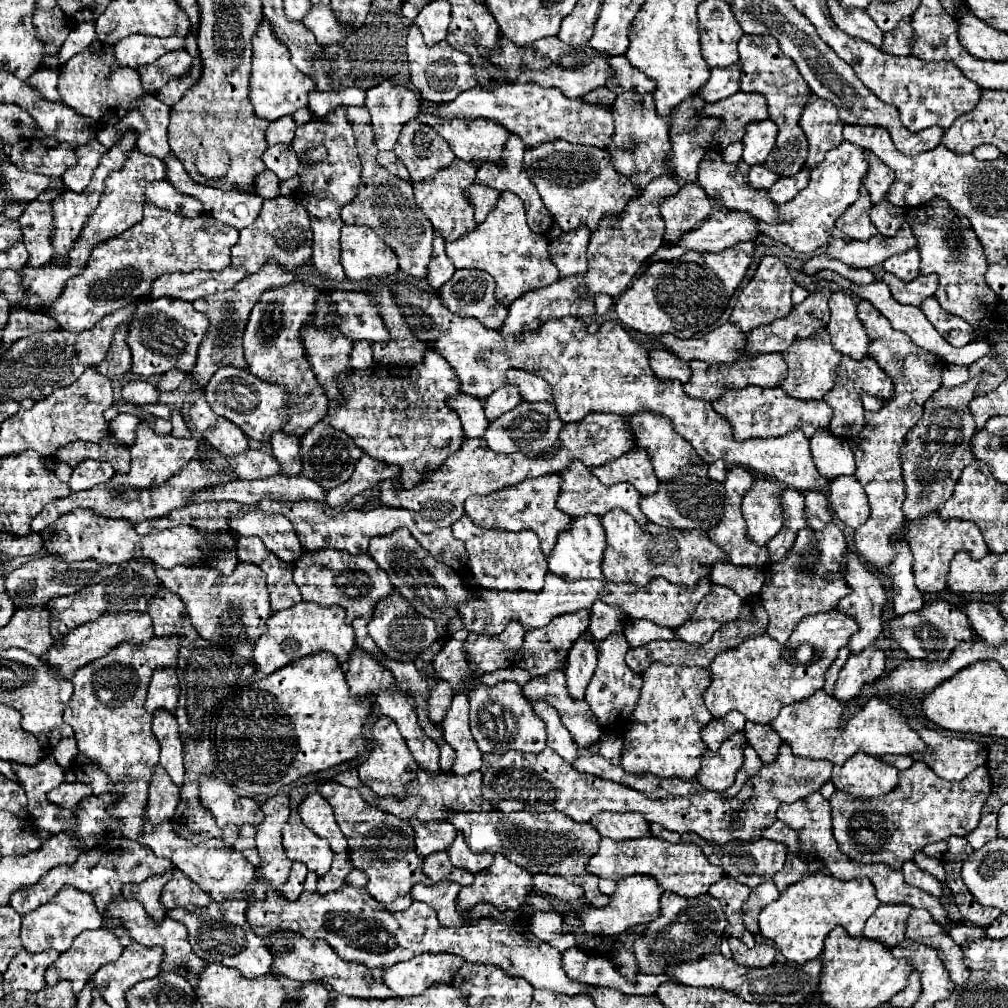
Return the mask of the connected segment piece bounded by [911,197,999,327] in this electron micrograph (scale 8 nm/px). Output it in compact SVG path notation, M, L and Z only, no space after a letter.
M933 197L931 201L927 201L927 205L921 207L921 211L927 215L927 221L913 219L913 225L911 225L913 235L917 239L919 253L921 253L921 275L937 273L939 289L937 289L935 297L937 297L939 305L947 313L959 315L969 325L977 327L979 321L989 319L993 315L993 311L997 309L997 301L999 301L999 297L993 293L993 289L985 281L989 263L983 253L983 245L981 245L979 237L975 235L975 229L957 227L957 223L953 223L953 221L961 221L961 217L949 205L947 199Z

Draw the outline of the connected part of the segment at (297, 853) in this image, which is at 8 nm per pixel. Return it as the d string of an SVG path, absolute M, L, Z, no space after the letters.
M293 789L291 791L291 803L293 803L293 815L287 819L283 827L283 847L291 861L301 861L307 865L309 871L317 873L317 877L323 877L333 859L333 851L329 843L321 837L317 837L311 829L307 829L299 817L297 805L305 799L305 791Z

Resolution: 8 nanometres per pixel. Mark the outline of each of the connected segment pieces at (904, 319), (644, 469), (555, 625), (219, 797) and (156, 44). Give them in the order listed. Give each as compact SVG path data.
M819 271L819 273L815 273L813 277L815 277L815 279L823 279L823 281L835 281L837 285L841 285L841 289L845 289L845 291L851 289L853 295L871 301L871 303L873 303L873 305L875 305L875 307L877 307L877 309L889 319L889 323L893 325L893 329L907 333L907 335L911 337L911 341L913 341L917 347L921 347L921 349L925 349L925 351L931 351L931 353L939 355L939 357L941 357L943 361L947 361L947 363L955 363L955 365L971 365L973 361L977 361L977 359L981 359L981 357L985 357L985 355L991 355L991 351L993 351L993 343L989 343L989 341L969 343L969 345L965 345L965 347L961 347L961 349L949 345L949 343L947 343L947 341L935 331L935 327L927 321L925 313L923 313L919 307L909 307L909 305L901 305L901 303L897 303L897 301L891 297L889 287L885 287L883 281L875 281L875 283L869 285L869 287L857 287L857 285L849 283L847 279L841 279L837 273L831 273L831 271Z
M631 449L627 455L615 459L609 465L599 465L593 475L605 485L615 485L621 481L631 483L641 495L653 495L659 491L659 479L655 477L651 457L645 449Z
M577 611L577 613L567 613L567 615L559 615L555 617L549 625L539 627L539 629L529 629L525 633L525 641L523 647L517 651L515 655L515 665L529 671L531 677L541 677L547 671L553 671L555 667L561 667L561 663L565 663L567 653L571 649L571 645L575 643L575 639L589 627L589 611Z
M205 777L199 789L199 795L201 795L203 807L207 807L215 815L219 827L227 827L227 825L259 827L261 825L259 803L251 797L241 797L223 779Z
M129 35L115 43L117 61L123 67L137 69L141 65L149 65L161 55L183 49L183 37L151 37L151 35Z

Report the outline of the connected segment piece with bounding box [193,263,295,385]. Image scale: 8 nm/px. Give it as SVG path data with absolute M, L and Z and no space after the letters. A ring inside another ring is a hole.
M267 263L259 273L253 273L253 275L247 275L245 279L241 279L231 291L225 291L221 295L211 295L211 297L201 297L197 301L193 301L193 307L201 313L205 313L209 317L209 331L207 331L207 337L203 339L201 343L201 351L209 351L211 355L211 363L197 363L193 367L193 375L197 377L197 381L201 385L205 385L211 375L223 367L223 365L233 365L233 367L241 367L245 369L247 363L245 363L245 357L243 357L243 351L241 351L241 337L243 337L243 329L245 329L245 323L249 319L249 311L253 309L253 305L259 301L259 297L269 291L269 289L277 289L277 287L283 287L287 283L291 283L295 277L295 273L291 271L281 271L275 263ZM215 359L229 359L229 361L215 361Z

